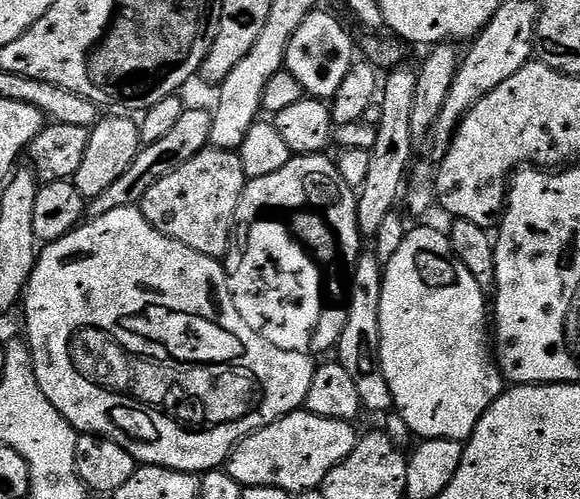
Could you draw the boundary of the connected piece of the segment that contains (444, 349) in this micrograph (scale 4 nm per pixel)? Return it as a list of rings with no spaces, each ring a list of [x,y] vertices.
[[[420,226],[409,229],[408,235],[402,240],[398,252],[383,267],[384,283],[382,284],[382,304],[380,305],[380,367],[386,376],[386,384],[390,388],[390,396],[395,413],[400,413],[400,418],[417,434],[417,439],[441,438],[442,440],[454,440],[467,443],[468,437],[474,432],[478,420],[494,404],[494,400],[500,397],[506,389],[506,379],[500,373],[499,366],[494,361],[494,350],[490,345],[490,306],[486,303],[486,295],[482,288],[478,288],[478,280],[470,276],[470,268],[458,260],[453,252],[452,245],[448,242],[447,233],[442,229],[431,230],[428,226]]]

